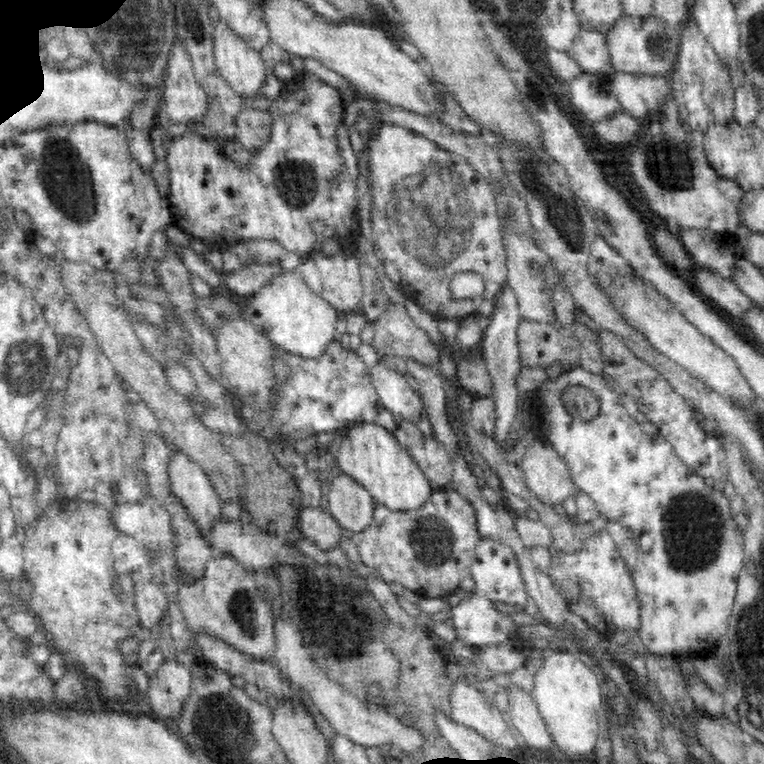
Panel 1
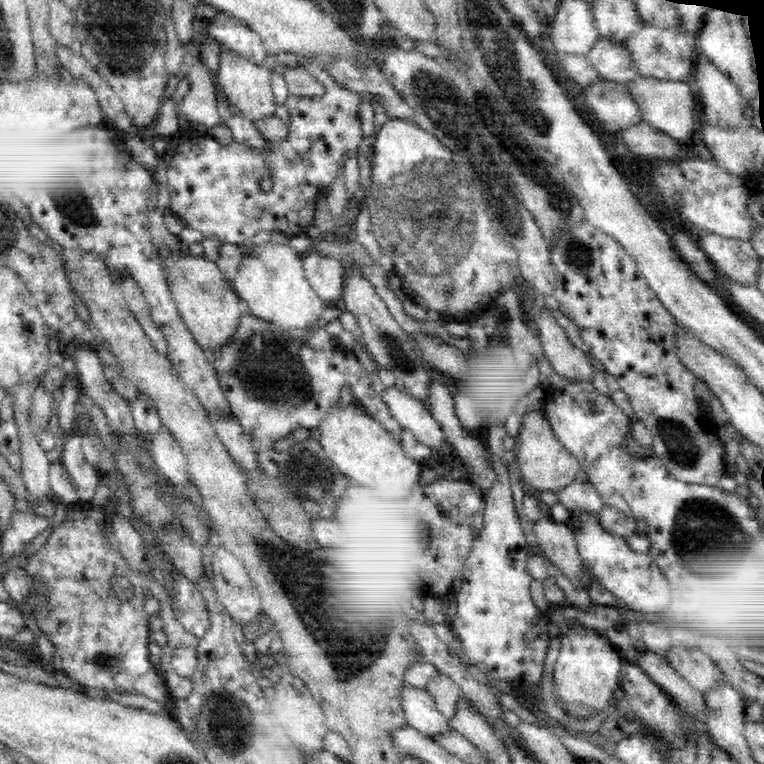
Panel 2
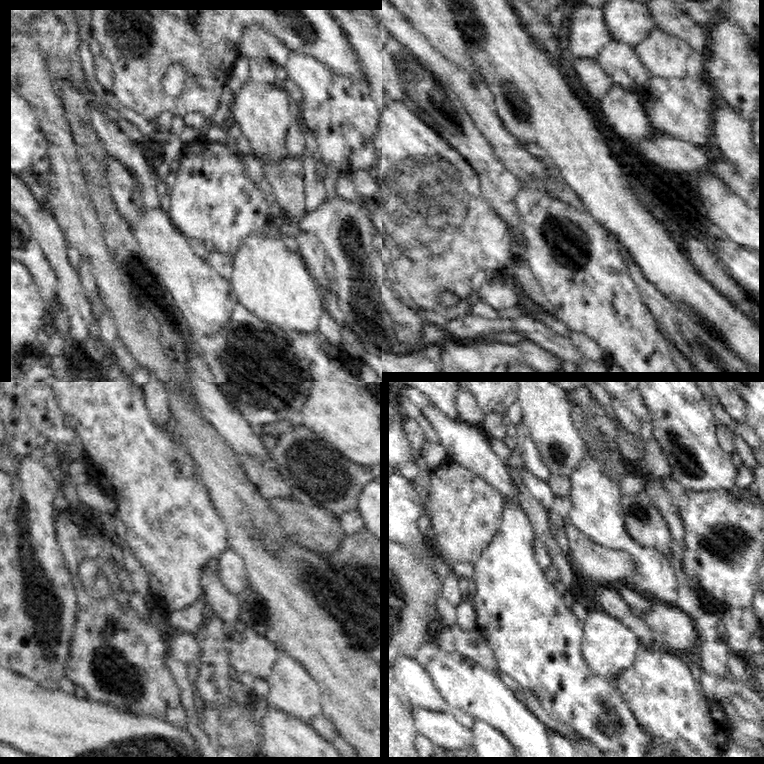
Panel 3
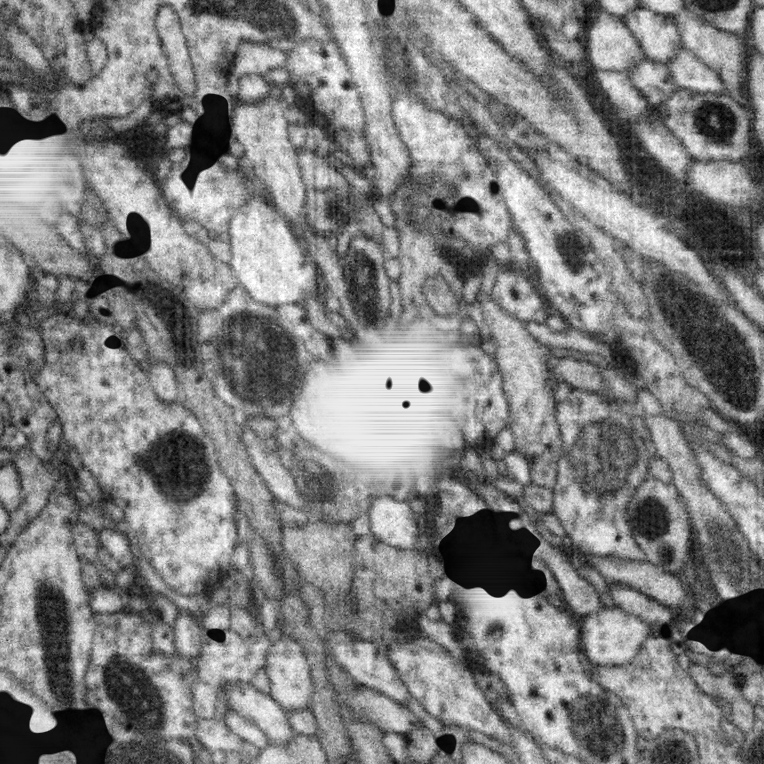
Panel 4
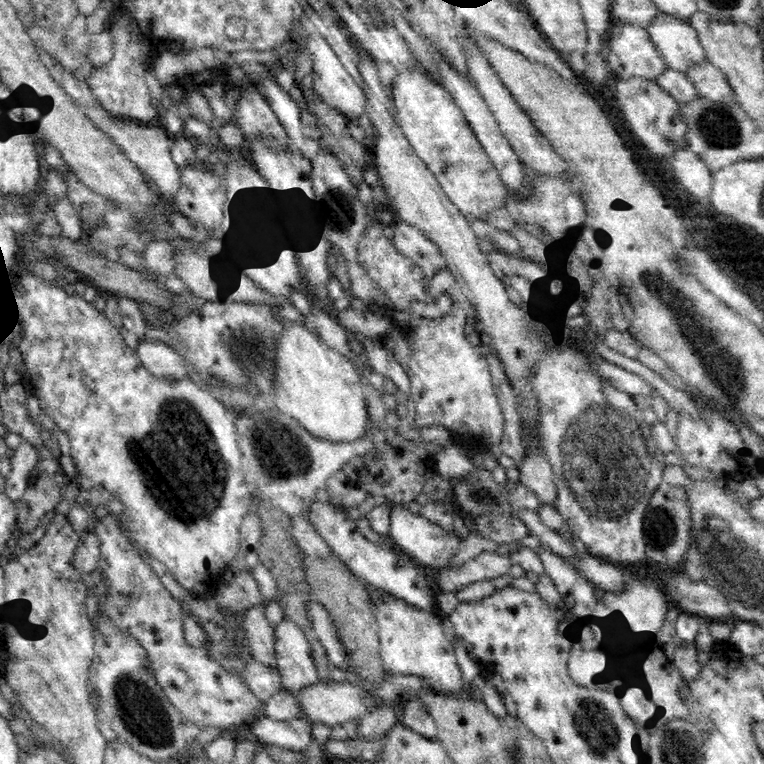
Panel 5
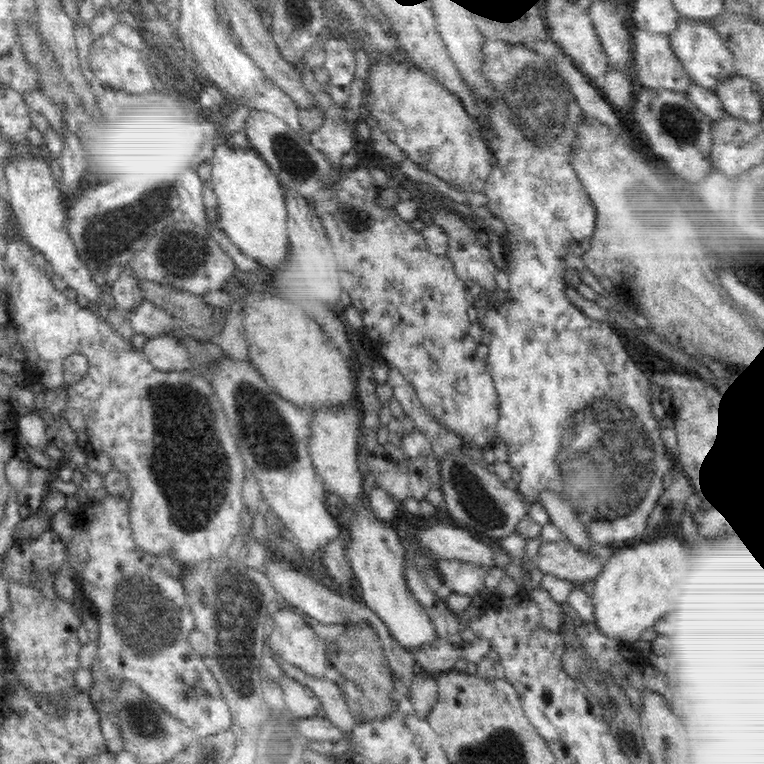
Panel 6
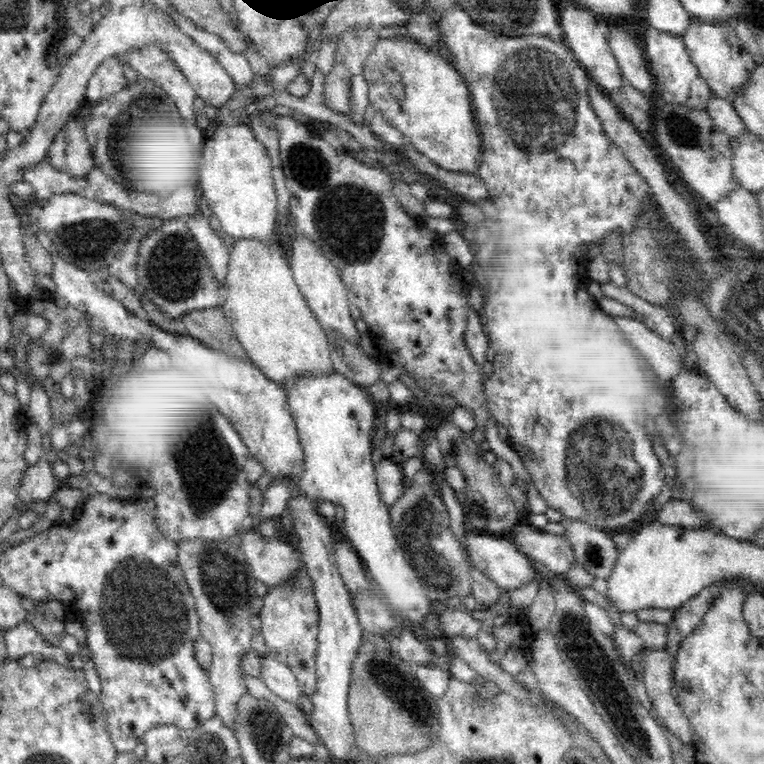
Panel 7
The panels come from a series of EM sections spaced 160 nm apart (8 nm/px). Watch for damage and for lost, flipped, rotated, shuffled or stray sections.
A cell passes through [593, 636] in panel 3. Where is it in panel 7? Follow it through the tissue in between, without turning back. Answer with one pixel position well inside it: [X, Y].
[665, 566]

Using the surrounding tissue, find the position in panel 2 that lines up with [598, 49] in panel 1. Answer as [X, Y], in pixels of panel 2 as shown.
[598, 48]

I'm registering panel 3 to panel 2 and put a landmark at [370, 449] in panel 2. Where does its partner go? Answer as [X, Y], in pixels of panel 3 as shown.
[373, 438]

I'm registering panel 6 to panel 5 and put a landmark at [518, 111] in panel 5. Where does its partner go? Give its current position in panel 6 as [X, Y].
[520, 116]

